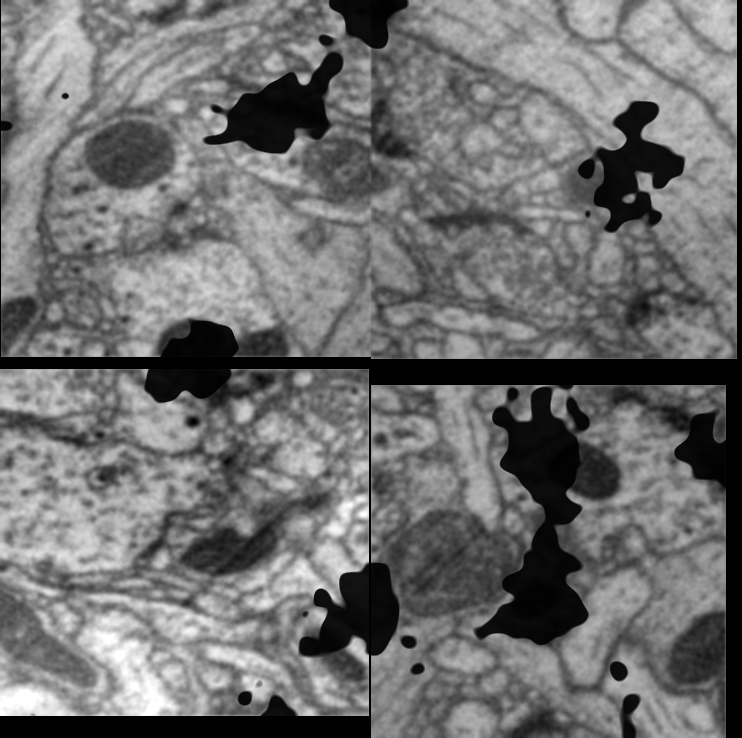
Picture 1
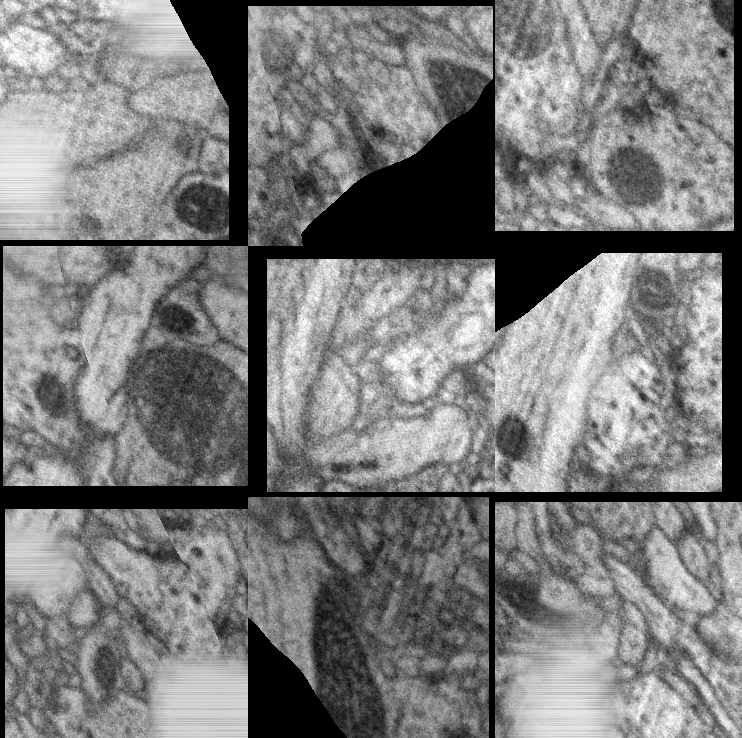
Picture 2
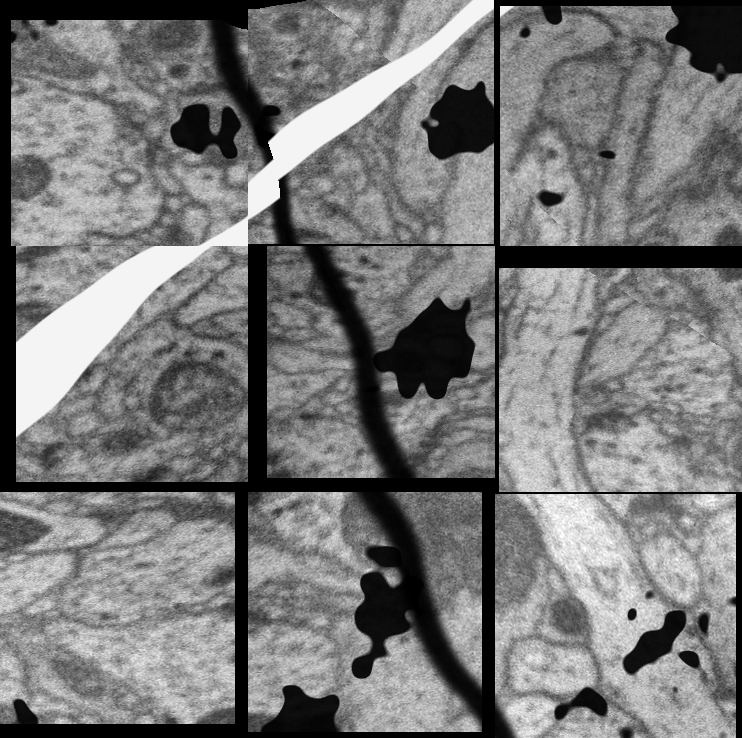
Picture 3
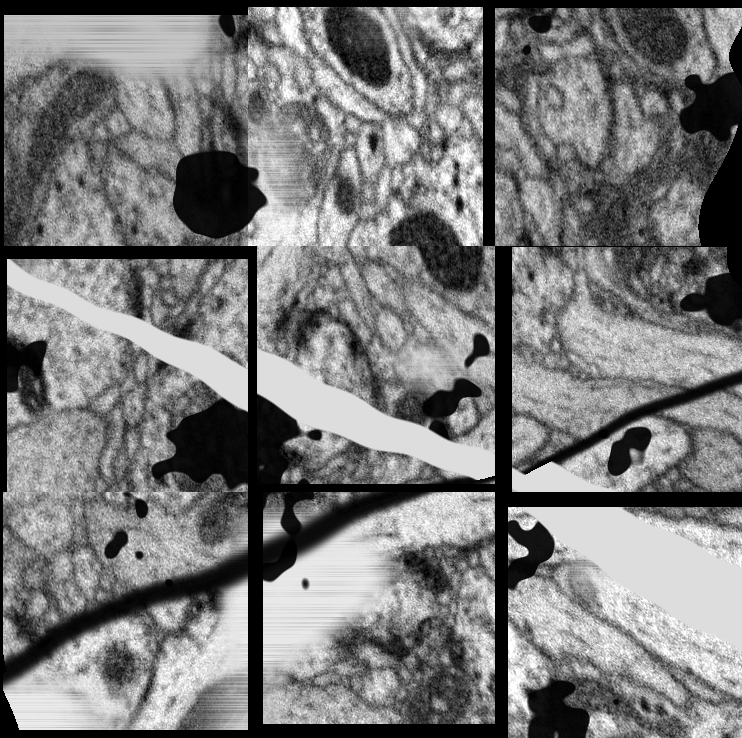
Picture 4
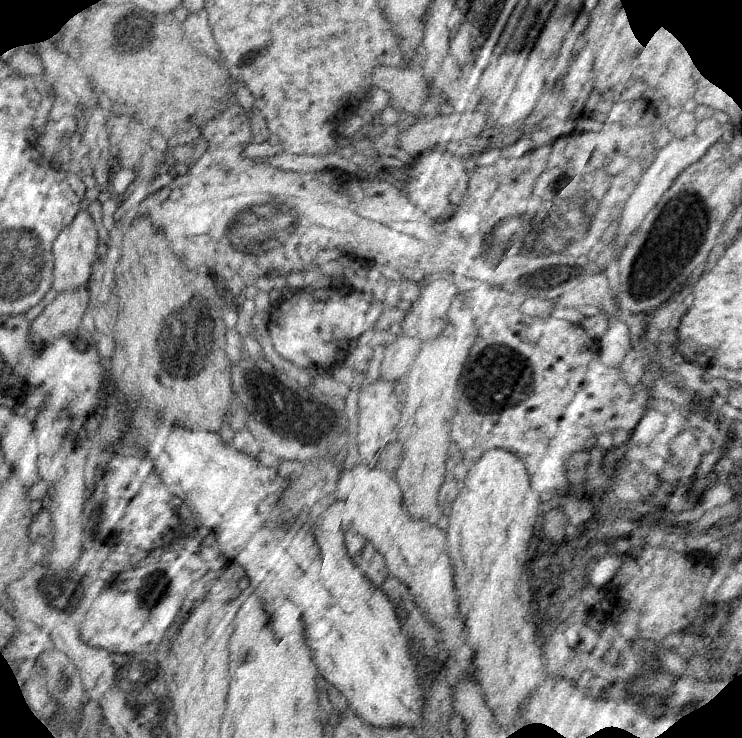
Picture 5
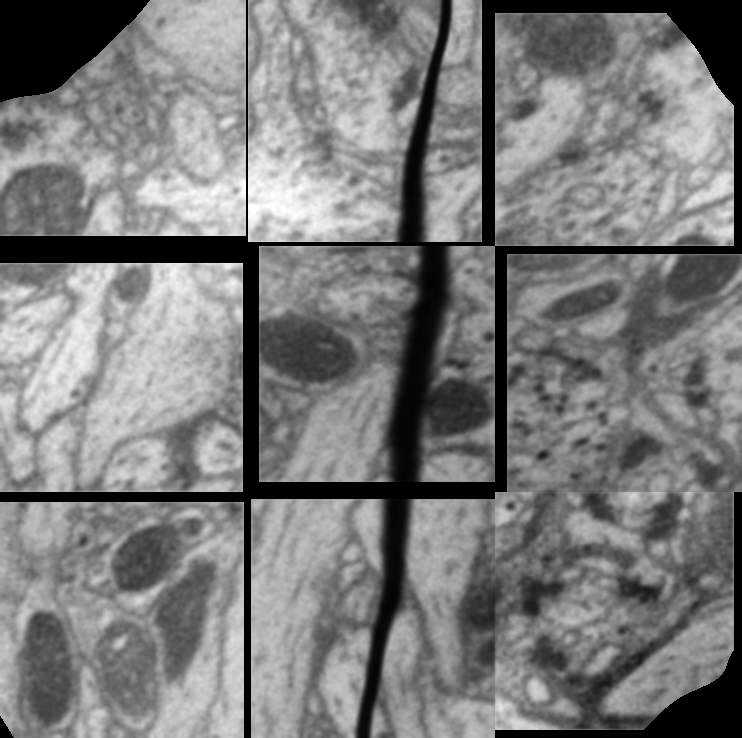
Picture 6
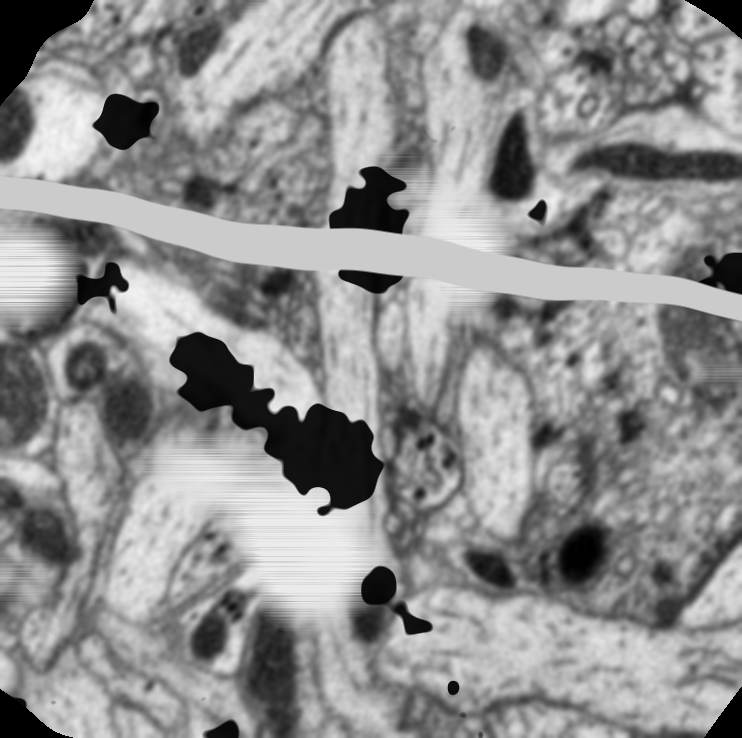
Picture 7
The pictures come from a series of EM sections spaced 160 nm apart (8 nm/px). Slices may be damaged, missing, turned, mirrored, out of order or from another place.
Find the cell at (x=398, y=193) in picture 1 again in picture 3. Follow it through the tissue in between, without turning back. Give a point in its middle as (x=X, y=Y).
(x=297, y=215)

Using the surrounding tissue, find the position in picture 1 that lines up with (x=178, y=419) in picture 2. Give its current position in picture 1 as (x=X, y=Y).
(x=455, y=538)

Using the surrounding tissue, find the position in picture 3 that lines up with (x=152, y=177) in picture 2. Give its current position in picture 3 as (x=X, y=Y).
(x=381, y=717)

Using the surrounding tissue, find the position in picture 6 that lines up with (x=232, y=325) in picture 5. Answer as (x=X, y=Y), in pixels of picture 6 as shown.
(x=279, y=287)

